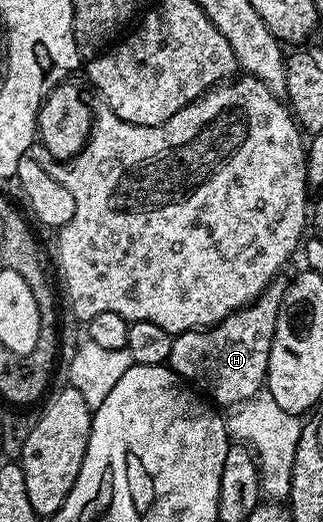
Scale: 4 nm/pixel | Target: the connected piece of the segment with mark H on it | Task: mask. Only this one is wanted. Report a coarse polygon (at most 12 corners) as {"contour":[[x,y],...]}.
{"contour":[[285,287],[179,333],[168,367],[213,405],[268,378]]}

